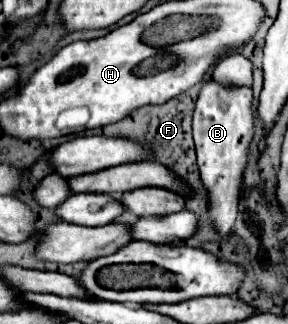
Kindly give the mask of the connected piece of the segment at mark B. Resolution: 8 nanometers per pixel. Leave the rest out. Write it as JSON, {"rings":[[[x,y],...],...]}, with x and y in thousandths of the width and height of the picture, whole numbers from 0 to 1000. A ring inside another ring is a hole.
{"rings":[[[715,253],[681,309],[674,444],[688,475],[688,519],[708,574],[736,611],[736,685],[771,722],[799,722],[833,623],[833,556],[861,500],[861,457],[882,420],[882,340],[868,272],[771,272],[750,253]]]}

